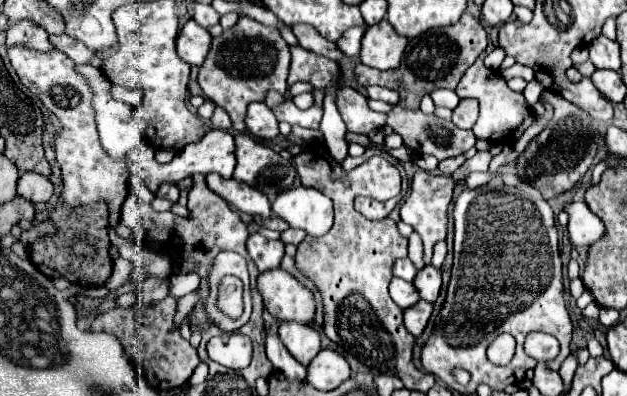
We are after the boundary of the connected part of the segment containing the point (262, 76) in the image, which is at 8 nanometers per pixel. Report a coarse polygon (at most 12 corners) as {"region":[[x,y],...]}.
{"region":[[241,16],[213,38],[199,86],[245,130],[249,102],[287,92],[289,44]]}

